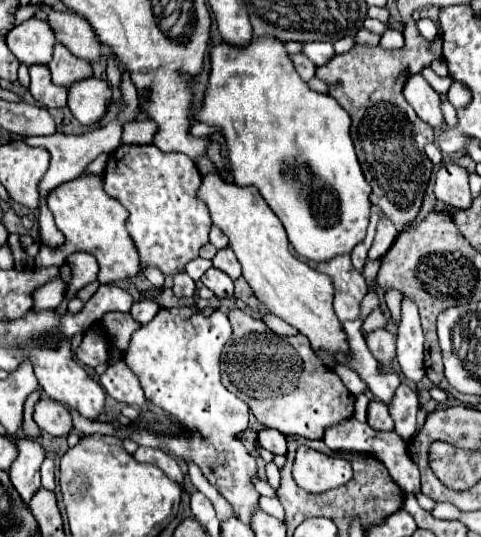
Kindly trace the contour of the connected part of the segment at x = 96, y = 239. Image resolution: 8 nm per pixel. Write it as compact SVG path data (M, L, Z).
M79 176L73 182L65 182L47 198L49 210L55 218L55 226L65 234L65 246L61 250L45 250L35 256L35 266L59 266L65 264L67 256L73 252L93 254L99 262L99 282L121 282L133 278L141 266L137 266L137 252L125 234L127 210L115 200L109 198L101 186L99 176Z

